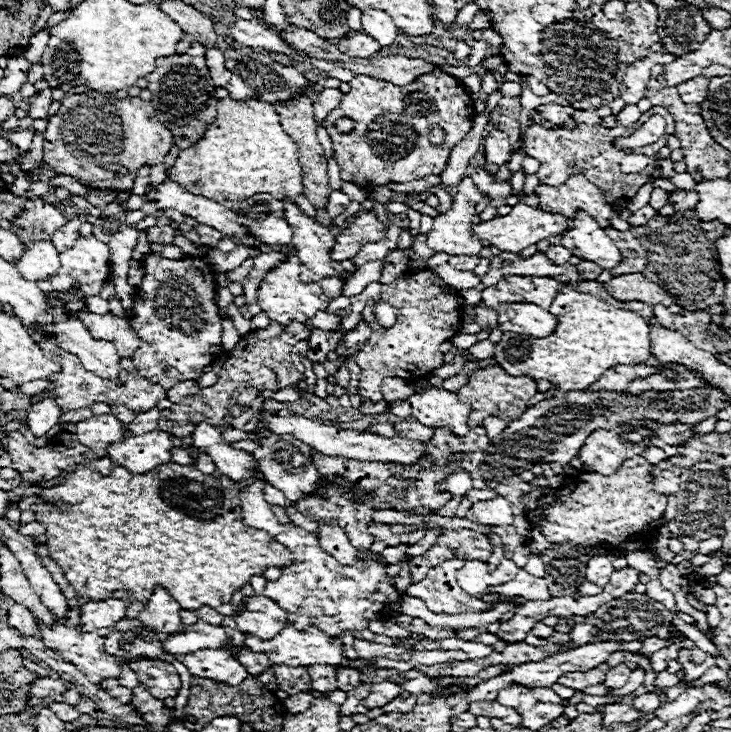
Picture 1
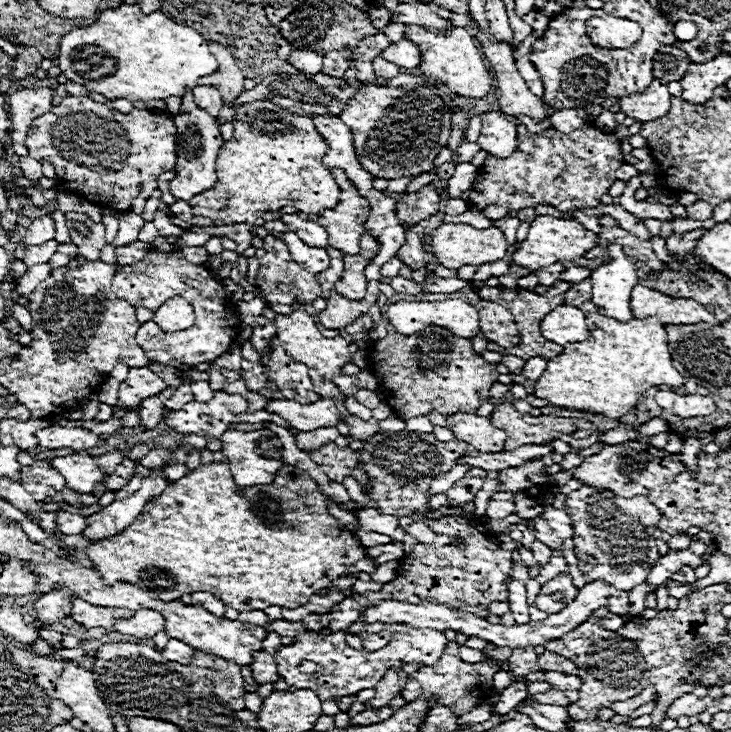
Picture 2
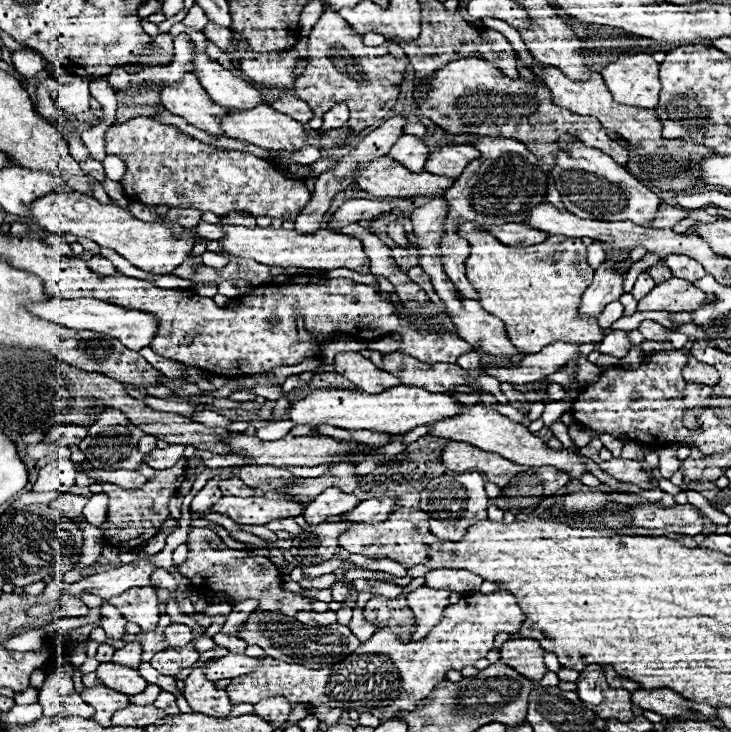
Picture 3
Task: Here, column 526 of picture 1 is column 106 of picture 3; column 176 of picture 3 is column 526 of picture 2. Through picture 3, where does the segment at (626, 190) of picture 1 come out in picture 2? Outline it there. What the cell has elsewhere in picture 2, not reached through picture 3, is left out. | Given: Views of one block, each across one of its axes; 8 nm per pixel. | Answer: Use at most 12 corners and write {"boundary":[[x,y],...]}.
{"boundary":[[592,124],[518,126],[474,182],[486,206],[596,208],[624,164]]}

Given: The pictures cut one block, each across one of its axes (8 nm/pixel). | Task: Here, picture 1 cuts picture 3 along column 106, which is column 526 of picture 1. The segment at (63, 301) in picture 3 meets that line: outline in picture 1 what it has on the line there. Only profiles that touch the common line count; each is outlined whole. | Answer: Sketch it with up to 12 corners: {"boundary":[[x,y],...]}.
{"boundary":[[536,304],[498,308],[498,330],[550,336],[556,316]]}

